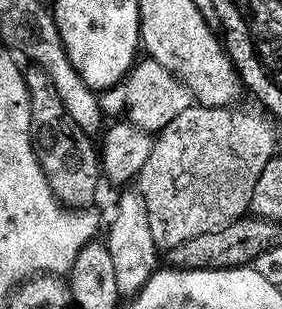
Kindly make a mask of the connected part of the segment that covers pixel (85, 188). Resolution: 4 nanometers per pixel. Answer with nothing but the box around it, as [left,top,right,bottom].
[23,65,102,210]

